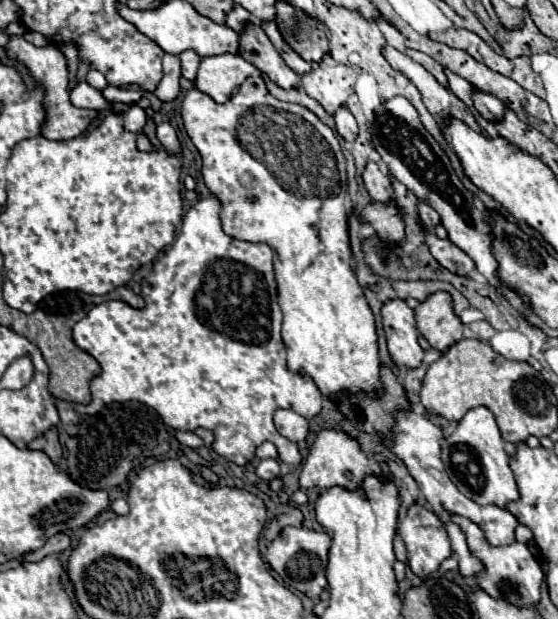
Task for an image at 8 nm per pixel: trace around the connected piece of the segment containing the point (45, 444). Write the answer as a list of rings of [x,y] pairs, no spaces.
[[[50,427],[46,433],[42,433],[38,439],[30,441],[28,443],[30,449],[38,449],[38,451],[44,451],[54,463],[60,461],[62,457],[62,445],[58,441],[58,429],[56,427]]]

